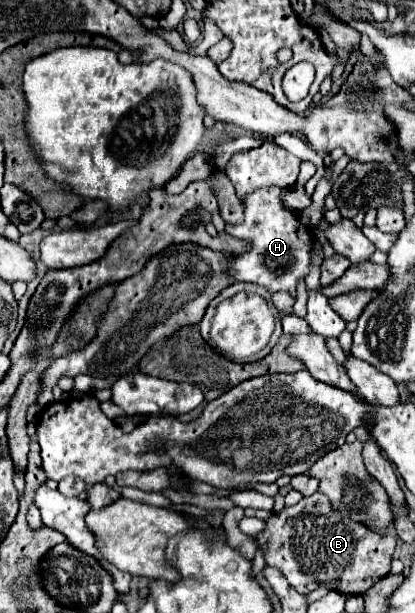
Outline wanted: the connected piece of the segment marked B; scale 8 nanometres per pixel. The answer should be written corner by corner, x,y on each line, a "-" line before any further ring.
322,493
304,497
296,505
274,513
266,521
264,533
256,535
256,539
268,539
266,563
280,569
298,593
310,593
324,585
338,593
358,595
388,575
396,549
396,537
382,537
360,523
342,519

